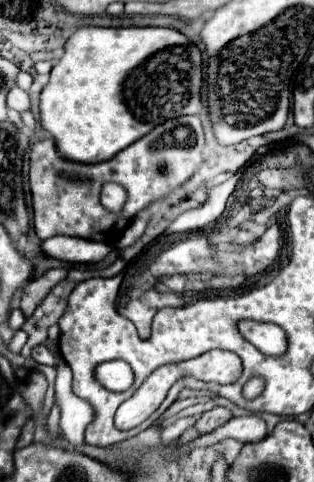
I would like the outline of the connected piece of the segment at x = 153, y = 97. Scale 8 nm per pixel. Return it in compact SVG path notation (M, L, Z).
M83 26L65 42L65 54L41 90L41 126L53 134L63 158L81 164L107 162L157 124L183 114L199 114L203 110L201 80L201 52L173 28Z

